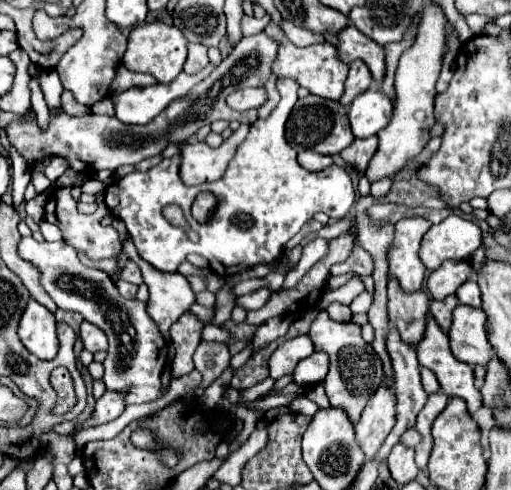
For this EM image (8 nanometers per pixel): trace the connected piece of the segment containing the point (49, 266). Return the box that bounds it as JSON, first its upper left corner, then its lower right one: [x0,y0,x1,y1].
[19,237,167,403]

